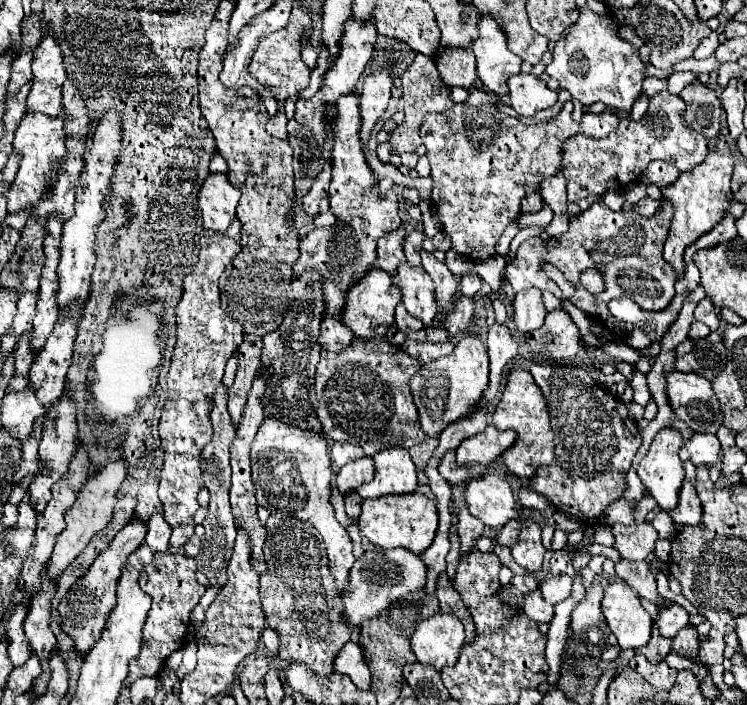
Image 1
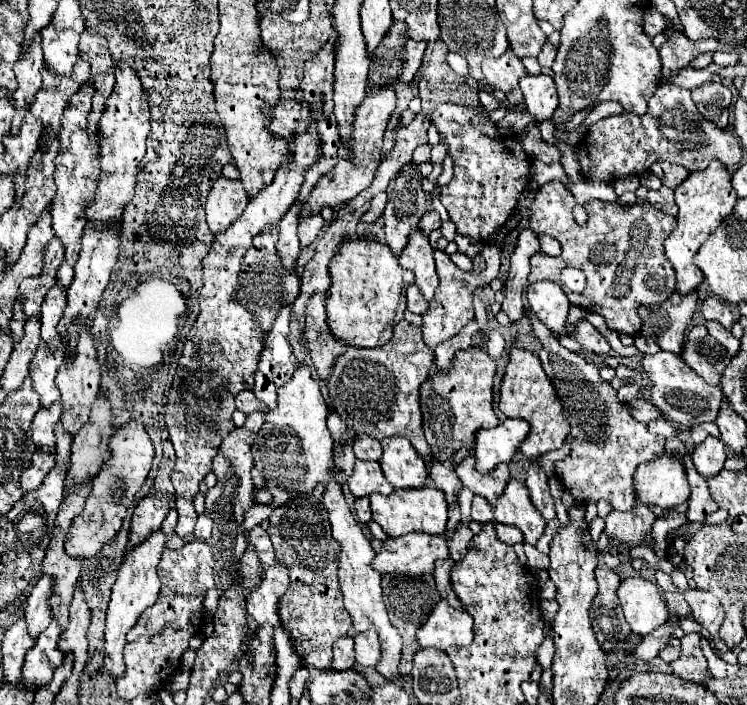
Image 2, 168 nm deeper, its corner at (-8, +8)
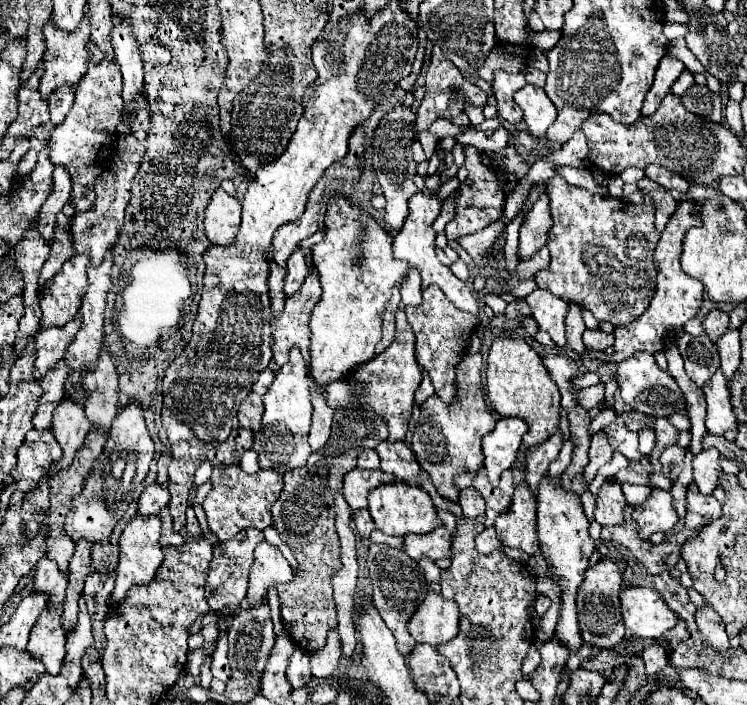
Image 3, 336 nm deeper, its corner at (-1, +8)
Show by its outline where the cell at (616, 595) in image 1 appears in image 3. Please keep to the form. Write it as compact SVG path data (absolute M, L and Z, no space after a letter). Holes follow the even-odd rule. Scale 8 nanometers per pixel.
M630 588L620 594L626 628L640 638L658 640L678 624L678 614L668 608L662 596L650 588Z

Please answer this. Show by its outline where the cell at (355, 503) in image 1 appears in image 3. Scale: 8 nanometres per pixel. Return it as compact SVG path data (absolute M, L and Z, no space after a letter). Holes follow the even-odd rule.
M356 510L352 514L352 520L354 520L354 526L356 526L356 532L362 536L362 538L368 538L370 532L376 528L374 526L374 520L370 518L370 512L368 510Z

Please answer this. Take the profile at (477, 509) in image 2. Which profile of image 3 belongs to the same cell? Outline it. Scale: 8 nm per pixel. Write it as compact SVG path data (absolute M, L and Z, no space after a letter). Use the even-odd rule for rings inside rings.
M464 488L460 492L460 508L462 508L462 514L466 518L476 518L480 514L484 514L484 500L482 500L482 494L476 490L476 488Z

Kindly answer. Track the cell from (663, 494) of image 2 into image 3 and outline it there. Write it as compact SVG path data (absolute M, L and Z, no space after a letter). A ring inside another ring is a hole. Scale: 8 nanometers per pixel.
M654 488L650 498L642 506L636 506L632 518L638 524L638 536L642 540L648 540L654 532L670 530L678 522L678 514L672 506L672 494Z

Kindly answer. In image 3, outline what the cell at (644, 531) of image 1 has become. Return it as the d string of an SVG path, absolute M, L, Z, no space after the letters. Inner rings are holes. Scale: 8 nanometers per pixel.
M608 476L606 482L600 486L598 494L596 494L596 508L594 508L594 520L602 526L614 526L614 524L622 524L622 512L626 506L626 498L622 494L620 484L610 482L614 480L614 476Z

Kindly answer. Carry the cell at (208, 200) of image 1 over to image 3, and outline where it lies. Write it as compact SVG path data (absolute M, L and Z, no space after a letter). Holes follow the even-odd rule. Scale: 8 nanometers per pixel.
M218 188L206 208L204 228L206 236L212 244L228 246L236 240L240 224L240 202L228 196L222 188Z

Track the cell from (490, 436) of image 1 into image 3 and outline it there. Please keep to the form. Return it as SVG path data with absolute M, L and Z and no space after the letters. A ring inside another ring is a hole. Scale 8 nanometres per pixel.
M500 418L496 422L496 428L484 436L482 452L486 456L484 468L490 484L498 484L500 474L504 470L510 470L510 466L516 462L516 452L526 430L526 422L518 418Z

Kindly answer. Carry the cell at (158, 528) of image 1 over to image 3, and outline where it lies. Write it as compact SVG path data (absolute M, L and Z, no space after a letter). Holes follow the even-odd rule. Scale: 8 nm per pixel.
M164 508L158 516L160 516L160 520L162 520L162 536L160 536L160 544L162 544L162 546L179 546L183 544L183 537L172 530L172 520L170 520L168 508Z

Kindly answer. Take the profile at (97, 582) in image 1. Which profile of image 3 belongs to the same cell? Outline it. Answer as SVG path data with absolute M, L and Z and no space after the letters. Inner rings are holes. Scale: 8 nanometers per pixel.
M150 484L138 500L138 512L144 516L150 516L150 514L154 516L154 514L160 514L160 510L168 506L168 502L170 502L170 492L160 484Z

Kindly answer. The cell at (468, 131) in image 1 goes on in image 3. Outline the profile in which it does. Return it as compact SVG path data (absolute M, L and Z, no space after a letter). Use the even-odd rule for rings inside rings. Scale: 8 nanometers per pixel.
M468 146L466 148L466 162L464 162L464 166L468 168L468 178L456 190L456 194L458 194L456 216L446 224L446 230L444 230L448 240L456 240L456 238L460 238L464 234L474 234L474 232L484 230L488 224L492 224L494 220L502 218L502 210L504 210L506 196L502 192L502 188L498 186L496 172L482 164L480 150L476 150L474 146Z

